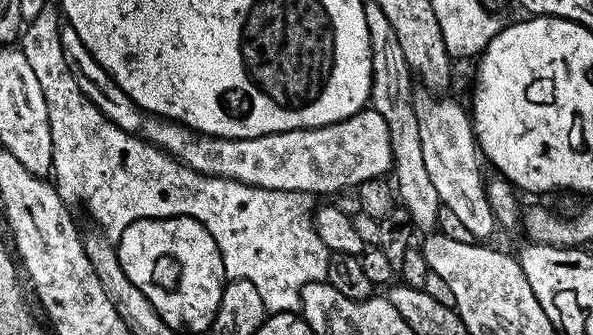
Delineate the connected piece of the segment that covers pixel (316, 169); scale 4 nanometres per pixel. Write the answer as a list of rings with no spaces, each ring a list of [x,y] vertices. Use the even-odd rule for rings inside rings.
[[[64,23],[60,26],[60,38],[62,39],[62,53],[66,55],[66,63],[74,75],[74,83],[122,131],[134,133],[144,141],[149,141],[151,145],[157,145],[163,153],[169,157],[175,157],[181,165],[190,167],[207,177],[225,177],[228,181],[241,181],[254,187],[263,189],[281,189],[287,193],[306,193],[317,195],[316,193],[336,193],[339,189],[355,190],[366,179],[384,177],[393,168],[392,148],[390,147],[390,127],[386,127],[386,119],[378,115],[378,111],[371,107],[365,107],[359,113],[350,115],[345,121],[330,123],[322,127],[313,129],[295,129],[294,131],[282,131],[281,133],[271,133],[261,137],[251,137],[250,139],[234,139],[233,137],[208,137],[205,133],[198,133],[194,129],[189,129],[187,125],[182,125],[178,121],[170,121],[167,117],[158,117],[144,110],[132,102],[130,95],[114,83],[114,79],[104,68],[86,51],[82,39],[78,39],[78,31],[74,27]]]

